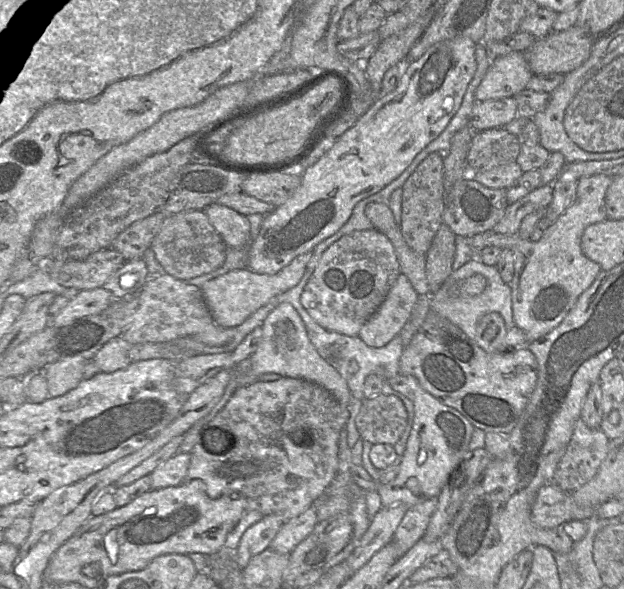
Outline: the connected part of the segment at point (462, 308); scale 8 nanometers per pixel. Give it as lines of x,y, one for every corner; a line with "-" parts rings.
473,258
458,269
453,270
449,279
461,280
474,274
481,274
487,279
487,286
481,294
471,297
456,297
449,300
433,300
431,298
431,310
436,311
448,319
451,323
459,327
469,338
473,338
473,340
475,340
478,321
484,315
491,312
499,313
504,319
507,330
510,330
515,326
511,288
509,284
503,282
496,265
486,265
480,259

